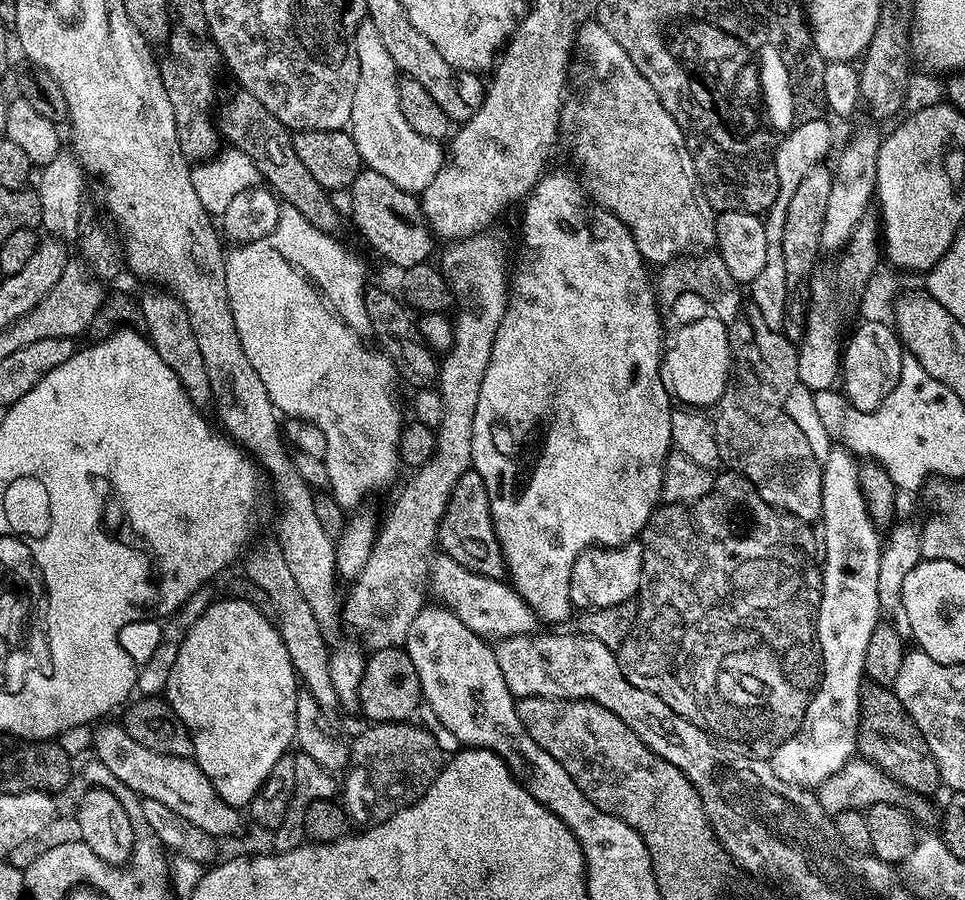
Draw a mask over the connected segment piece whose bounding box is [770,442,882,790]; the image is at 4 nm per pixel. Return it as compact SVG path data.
M836 442L833 443L830 454L827 455L826 462L822 465L822 510L820 511L820 519L818 521L819 527L824 527L824 536L822 532L822 587L820 590L820 604L816 607L816 643L820 649L822 675L816 691L812 693L812 700L808 704L808 709L804 715L804 720L800 723L799 730L791 738L784 740L782 746L778 746L778 750L773 752L770 757L774 774L778 774L778 778L782 778L782 782L790 782L790 786L798 786L799 788L807 788L809 790L819 789L820 784L826 782L826 778L838 774L838 770L842 770L842 766L846 766L846 762L853 759L854 753L857 751L856 735L858 734L858 726L860 725L860 690L866 680L864 675L866 645L870 642L870 634L874 634L876 625L881 623L882 620L882 616L880 616L882 615L882 609L878 602L878 562L880 561L882 536L876 533L878 524L869 513L868 502L860 485L862 470L860 466L856 466L856 463L858 463L858 460L854 453L844 444Z

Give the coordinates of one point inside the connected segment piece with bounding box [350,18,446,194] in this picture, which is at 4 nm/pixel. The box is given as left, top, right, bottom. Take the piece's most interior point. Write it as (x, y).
(386, 143)

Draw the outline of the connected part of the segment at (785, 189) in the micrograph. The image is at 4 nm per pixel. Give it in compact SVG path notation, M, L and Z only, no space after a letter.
M827 119L811 120L797 124L792 131L785 134L780 145L776 148L776 169L778 170L778 186L780 193L763 217L766 230L766 266L762 266L762 274L754 278L750 286L750 303L758 306L762 318L766 318L766 326L775 332L782 329L782 318L786 314L786 262L782 258L782 234L786 226L786 210L790 206L790 198L798 186L804 184L806 174L810 170L821 167L832 148L832 128L827 124Z

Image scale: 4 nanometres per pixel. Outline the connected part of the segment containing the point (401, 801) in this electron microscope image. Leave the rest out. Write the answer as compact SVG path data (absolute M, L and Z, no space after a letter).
M416 722L373 723L365 732L357 734L350 747L348 769L342 776L342 803L349 821L360 824L356 826L381 824L418 802L446 763L446 754L438 742L434 742L434 734Z

